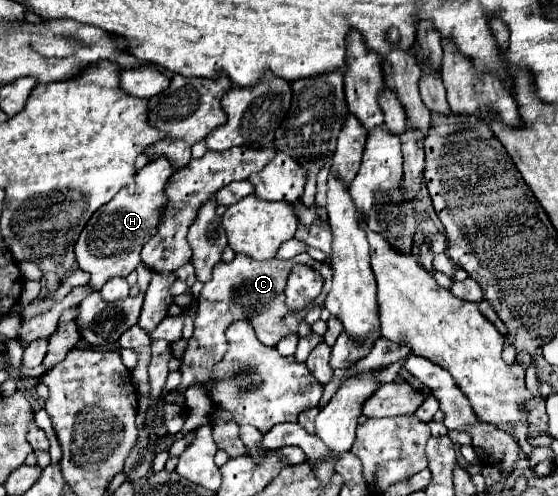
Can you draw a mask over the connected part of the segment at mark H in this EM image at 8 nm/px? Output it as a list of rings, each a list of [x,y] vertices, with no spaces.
[[[165,157],[149,161],[135,175],[135,191],[121,189],[109,203],[93,213],[75,245],[77,265],[91,275],[89,285],[93,291],[101,291],[107,279],[115,275],[127,277],[133,269],[137,269],[137,265],[141,263],[139,253],[147,243],[147,237],[155,235],[159,219],[167,207],[165,187],[175,171],[177,167],[173,167]]]

